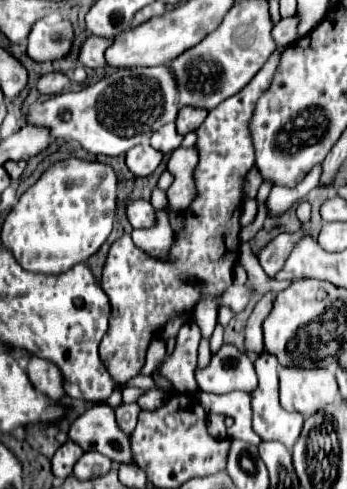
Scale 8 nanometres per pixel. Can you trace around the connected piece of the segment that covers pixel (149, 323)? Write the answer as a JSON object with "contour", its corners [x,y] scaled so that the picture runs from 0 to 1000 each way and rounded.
{"contour":[[[804,100],[769,133],[723,162],[712,182],[643,207],[602,227],[585,256],[568,264],[573,333],[556,350],[568,403],[522,436],[527,468],[499,481],[481,530],[458,530],[389,505],[372,481],[343,485],[303,530],[291,591],[320,616],[314,673],[285,706],[285,730],[331,783],[360,783],[401,767],[418,742],[429,701],[476,673],[499,648],[556,640],[591,603],[643,603],[671,583],[671,542],[689,530],[689,440],[706,411],[706,362],[735,337],[729,292],[712,252],[735,207],[775,178],[804,125]]]}

